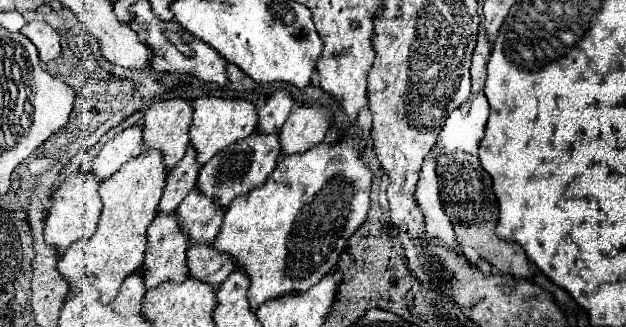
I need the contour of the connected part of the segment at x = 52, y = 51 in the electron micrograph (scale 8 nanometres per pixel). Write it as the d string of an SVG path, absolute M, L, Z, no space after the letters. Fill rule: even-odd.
M29 22L21 28L21 34L27 36L35 48L39 50L39 60L43 64L55 60L61 54L61 44L59 44L59 34L45 22Z

